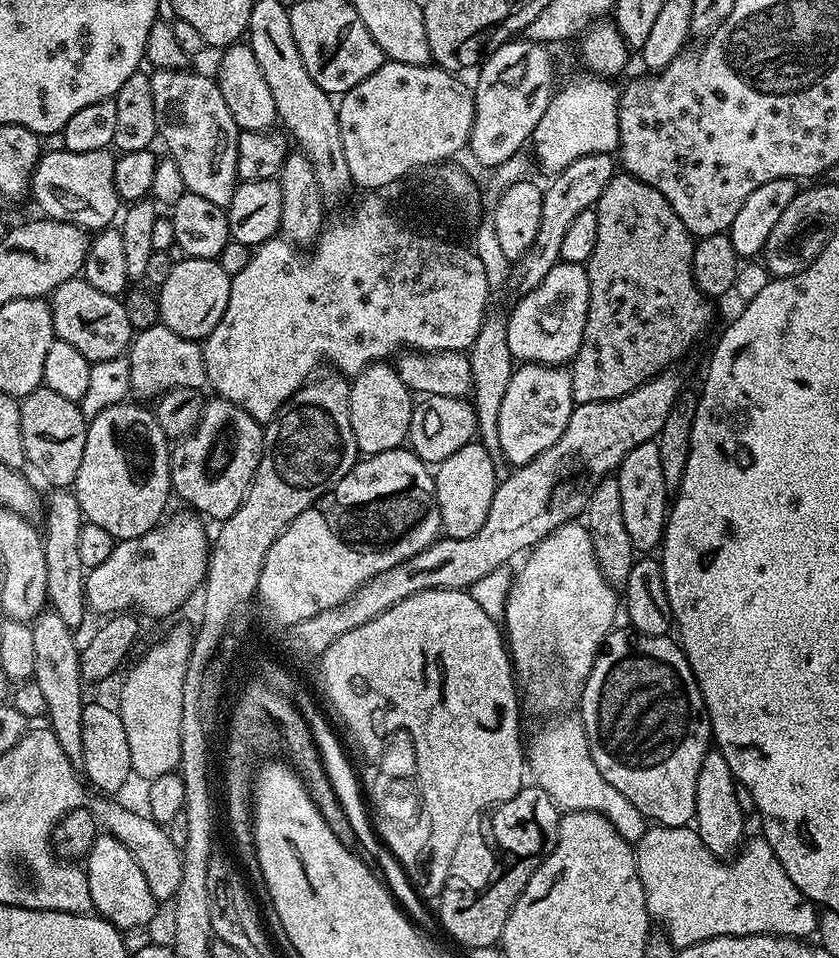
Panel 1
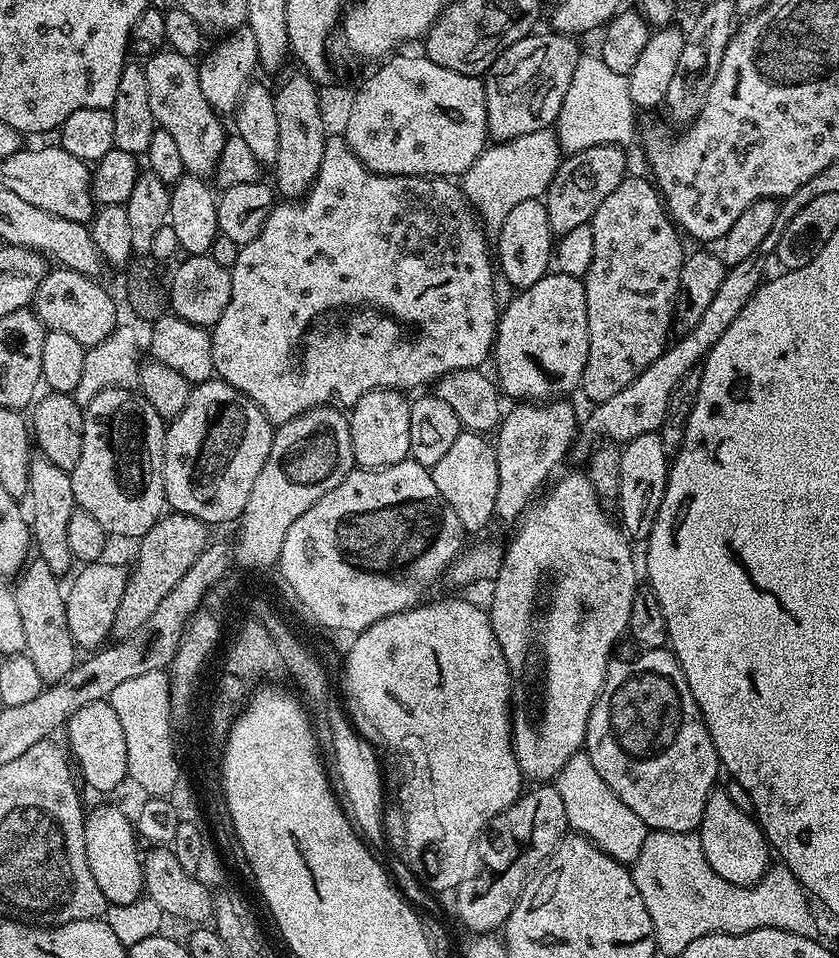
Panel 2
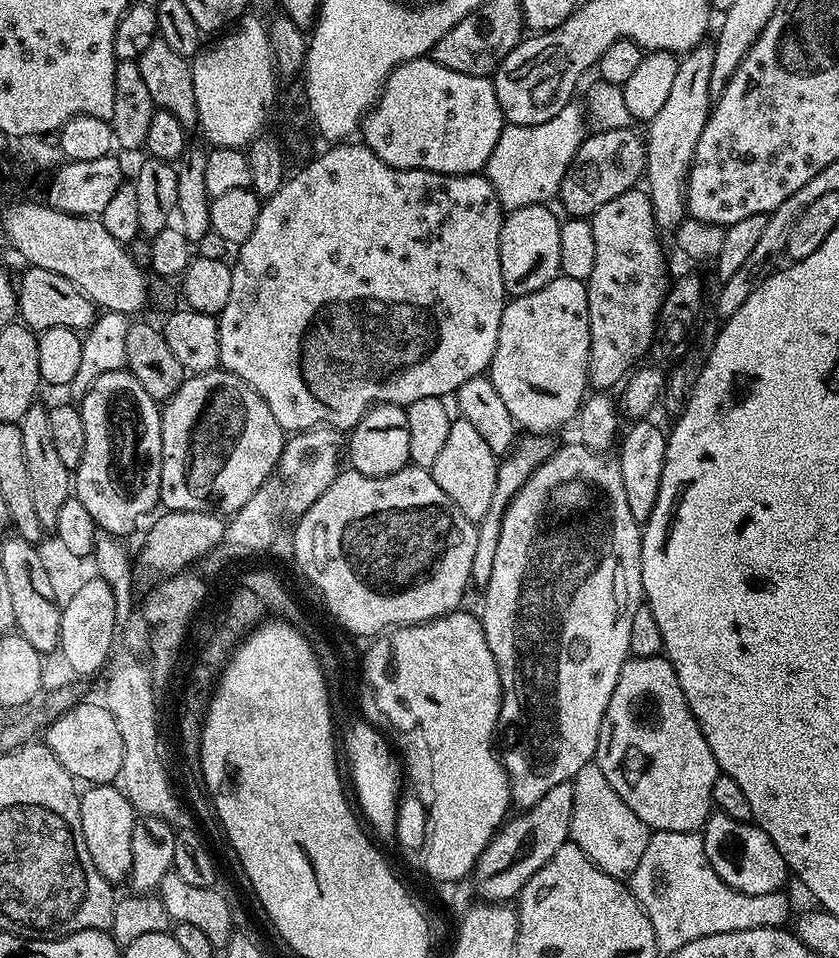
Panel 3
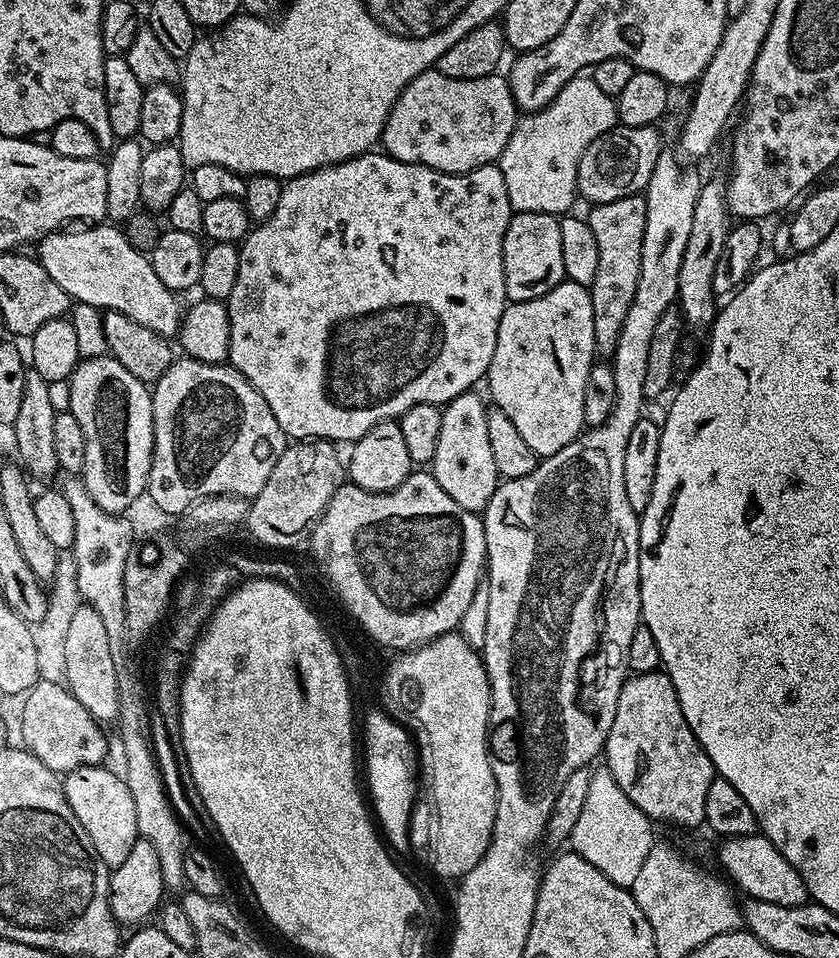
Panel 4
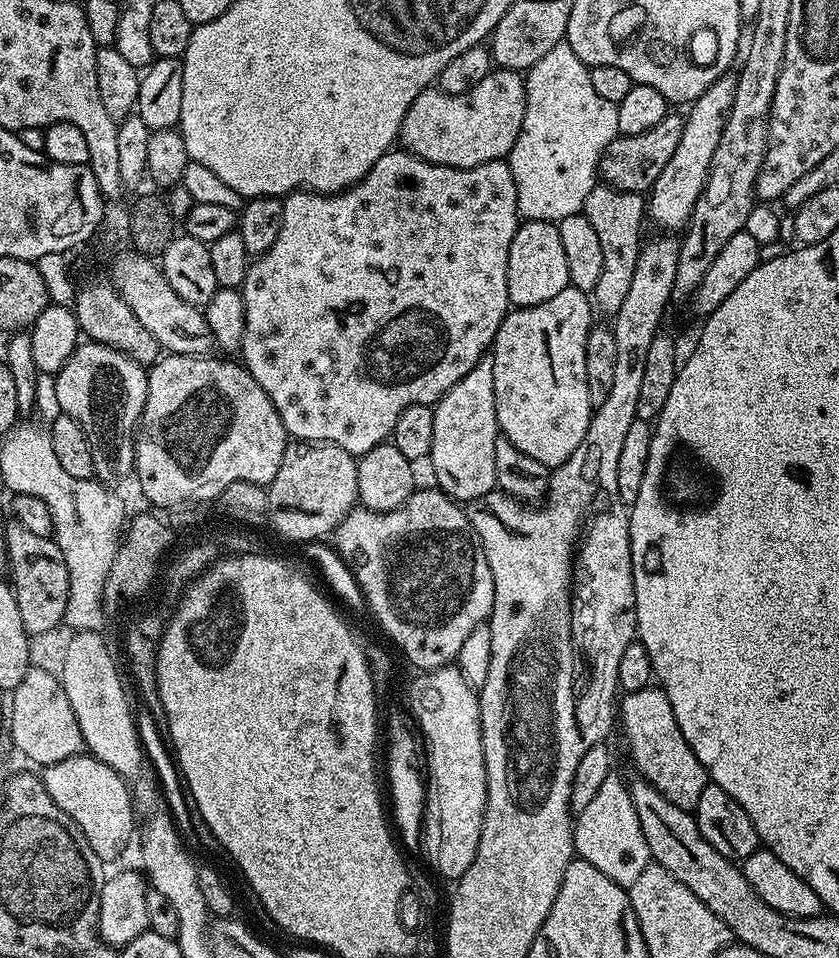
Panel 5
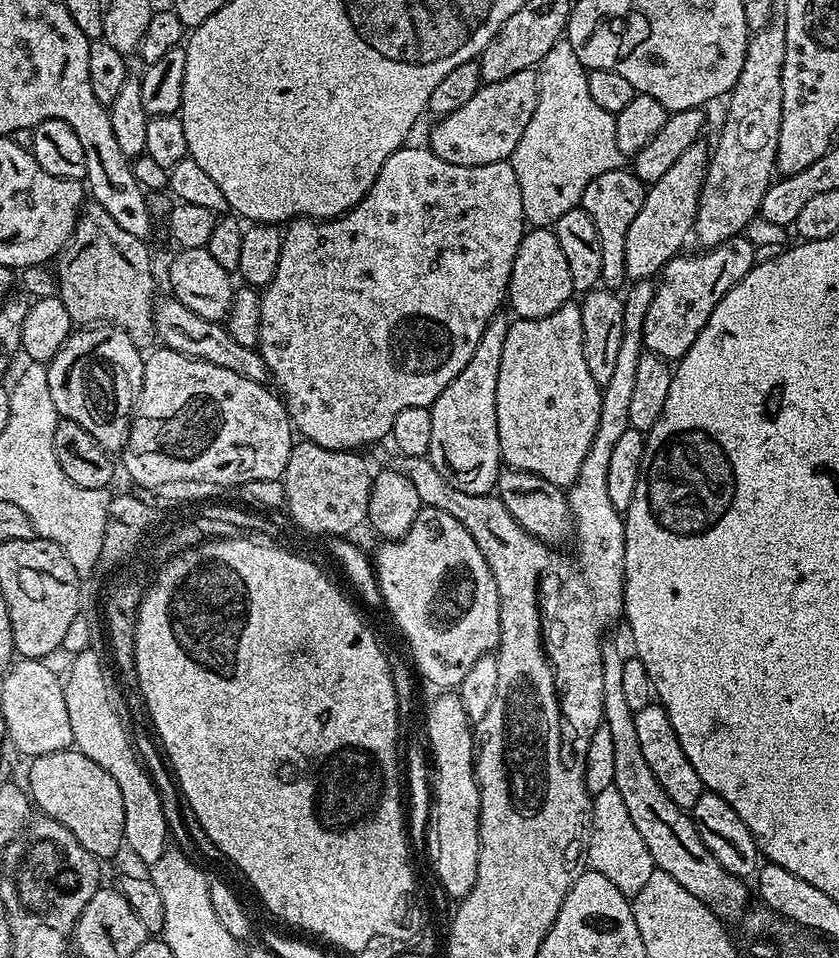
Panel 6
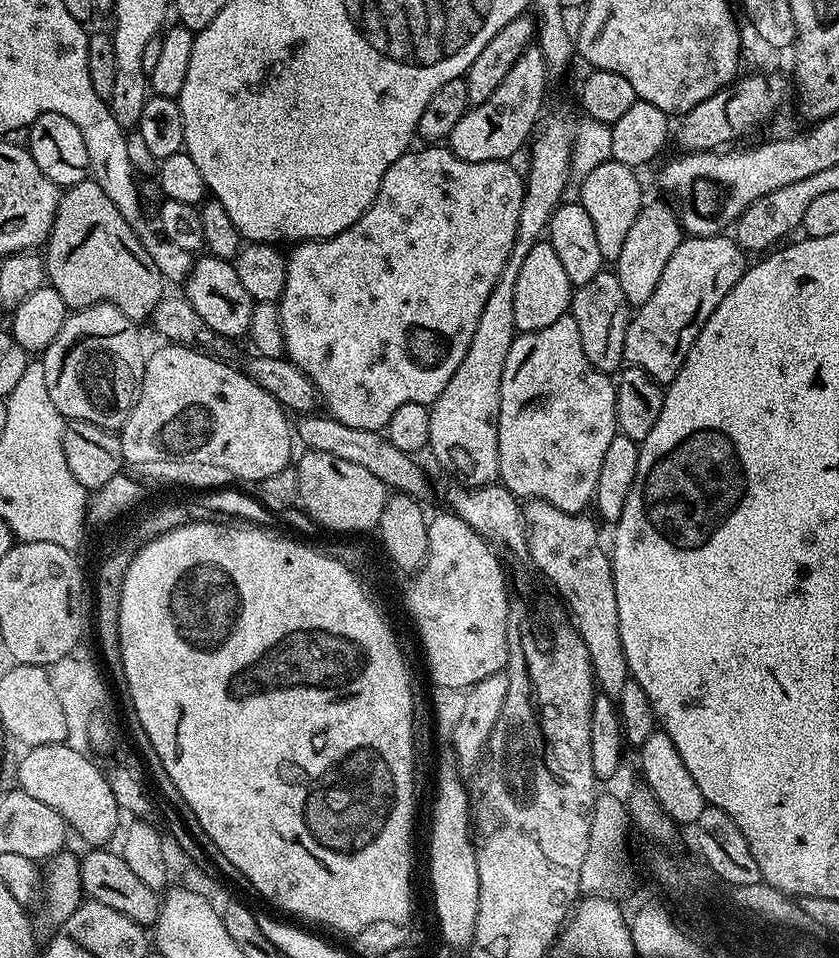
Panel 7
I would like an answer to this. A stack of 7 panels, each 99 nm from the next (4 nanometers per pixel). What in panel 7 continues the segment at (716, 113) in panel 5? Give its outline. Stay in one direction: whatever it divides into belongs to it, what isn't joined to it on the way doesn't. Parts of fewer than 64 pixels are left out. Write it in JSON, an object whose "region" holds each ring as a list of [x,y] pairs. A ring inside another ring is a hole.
{"region":[[[645,203],[640,209],[634,226],[630,226],[630,234],[626,234],[626,243],[622,245],[622,254],[614,261],[614,271],[619,284],[622,285],[622,294],[626,294],[629,305],[639,306],[654,294],[654,286],[658,286],[658,278],[666,262],[670,262],[670,254],[678,250],[682,239],[680,217],[677,209],[671,203]]]}

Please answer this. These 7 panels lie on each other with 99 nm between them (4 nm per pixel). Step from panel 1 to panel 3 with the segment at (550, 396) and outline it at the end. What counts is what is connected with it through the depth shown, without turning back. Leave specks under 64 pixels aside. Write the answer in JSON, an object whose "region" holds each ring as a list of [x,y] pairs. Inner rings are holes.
{"region":[[[524,434],[512,445],[512,451],[499,461],[496,469],[496,485],[494,498],[490,498],[490,510],[478,522],[478,550],[474,550],[474,566],[472,567],[471,583],[483,586],[490,582],[490,570],[494,570],[494,553],[498,551],[498,534],[502,530],[502,518],[509,502],[519,494],[522,486],[531,478],[554,451],[549,437],[544,434]]]}

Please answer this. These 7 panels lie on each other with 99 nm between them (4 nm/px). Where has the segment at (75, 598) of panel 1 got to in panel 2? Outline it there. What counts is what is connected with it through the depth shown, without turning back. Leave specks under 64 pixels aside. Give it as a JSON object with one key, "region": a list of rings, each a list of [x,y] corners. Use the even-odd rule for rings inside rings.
{"region":[[[33,455],[26,504],[30,509],[30,527],[34,548],[35,551],[40,551],[37,552],[39,559],[44,560],[49,570],[55,574],[61,574],[68,567],[73,567],[70,542],[66,542],[66,529],[70,523],[70,514],[74,514],[78,505],[74,498],[74,486],[70,473],[54,466],[54,462],[50,462],[44,456]]]}

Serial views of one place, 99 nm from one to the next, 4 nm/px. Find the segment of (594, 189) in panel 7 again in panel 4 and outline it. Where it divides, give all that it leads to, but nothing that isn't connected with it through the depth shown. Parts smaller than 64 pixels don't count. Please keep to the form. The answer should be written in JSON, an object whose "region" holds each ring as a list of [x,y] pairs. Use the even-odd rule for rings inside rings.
{"region":[[[637,194],[618,198],[618,202],[595,205],[591,211],[592,213],[587,213],[586,219],[590,230],[594,230],[595,240],[598,241],[598,274],[594,274],[594,282],[590,286],[594,306],[594,342],[597,353],[608,358],[616,350],[626,310],[630,310],[630,302],[634,302],[634,290],[638,286],[638,270],[642,266],[642,238],[646,230],[646,202],[643,195]]]}

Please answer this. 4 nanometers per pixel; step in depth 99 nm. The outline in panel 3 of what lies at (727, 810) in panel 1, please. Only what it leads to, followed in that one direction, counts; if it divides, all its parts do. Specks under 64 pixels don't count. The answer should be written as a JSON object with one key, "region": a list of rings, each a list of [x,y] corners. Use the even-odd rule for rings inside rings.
{"region":[[[716,810],[709,816],[702,829],[704,849],[710,866],[734,890],[742,894],[770,894],[781,891],[790,880],[788,864],[778,854],[771,838],[755,822],[735,820],[724,812]]]}

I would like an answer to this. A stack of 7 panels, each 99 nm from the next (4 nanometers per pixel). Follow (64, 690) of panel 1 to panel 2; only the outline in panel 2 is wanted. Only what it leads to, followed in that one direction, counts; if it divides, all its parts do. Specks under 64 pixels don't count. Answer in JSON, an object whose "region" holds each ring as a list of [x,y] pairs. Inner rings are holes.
{"region":[[[34,558],[24,566],[14,588],[15,600],[24,624],[25,653],[38,671],[41,683],[48,686],[61,681],[78,662],[78,646],[73,642],[69,618],[66,617],[66,598],[56,580],[56,574],[49,570],[44,560]]]}

